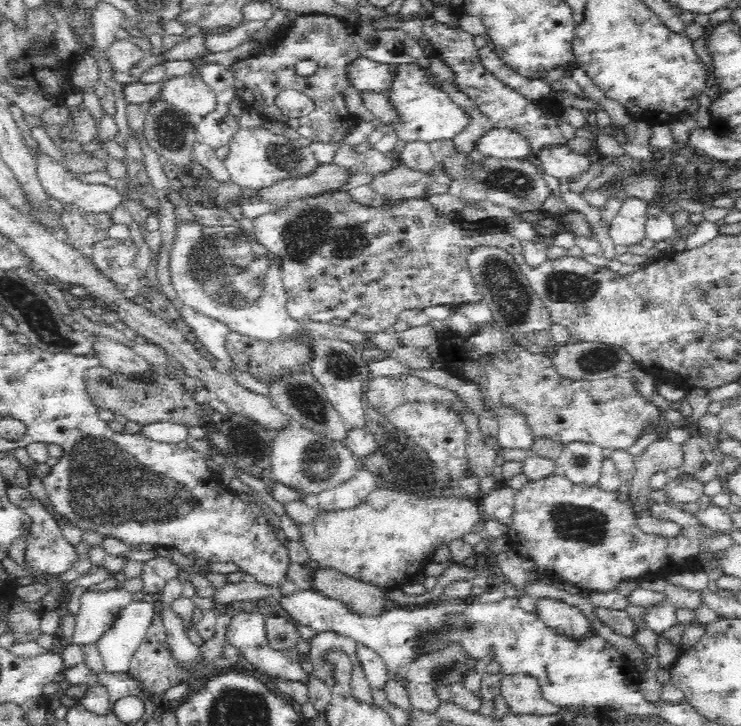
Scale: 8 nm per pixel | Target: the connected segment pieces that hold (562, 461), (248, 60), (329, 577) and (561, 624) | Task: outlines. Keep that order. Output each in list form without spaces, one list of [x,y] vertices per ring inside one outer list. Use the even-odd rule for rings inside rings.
[[[591,443],[566,444],[556,460],[559,473],[574,483],[598,483],[604,460],[602,451],[600,446]]]
[[[300,14],[286,32],[279,35],[279,42],[236,61],[231,67],[234,71],[236,96],[244,108],[258,111],[264,120],[284,121],[298,136],[308,137],[312,141],[324,144],[342,142],[357,123],[356,116],[348,111],[343,93],[351,85],[347,66],[360,58],[351,27],[348,21],[334,15]],[[299,60],[318,61],[318,72],[310,78],[298,76],[294,72],[294,64]],[[286,89],[303,92],[312,98],[314,111],[300,118],[282,114],[275,101],[278,93]]]
[[[321,566],[313,569],[311,578],[315,592],[343,602],[358,614],[377,615],[386,608],[386,592],[339,570]]]
[[[538,597],[535,599],[535,614],[558,634],[582,638],[593,630],[590,621],[574,605],[556,598]]]

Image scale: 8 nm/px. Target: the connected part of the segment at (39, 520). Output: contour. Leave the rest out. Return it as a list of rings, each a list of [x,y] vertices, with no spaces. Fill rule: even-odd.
[[[12,484],[7,490],[9,501],[19,506],[31,519],[32,524],[28,529],[26,538],[25,556],[26,566],[35,572],[36,575],[50,574],[59,576],[62,572],[67,572],[72,568],[72,564],[78,562],[78,552],[76,548],[66,540],[56,518],[50,513],[40,499],[32,495],[28,487]]]

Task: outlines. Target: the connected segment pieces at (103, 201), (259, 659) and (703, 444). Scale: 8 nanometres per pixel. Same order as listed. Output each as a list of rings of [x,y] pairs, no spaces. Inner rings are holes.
[[[41,151],[35,156],[35,162],[42,188],[49,196],[59,200],[61,203],[76,203],[86,213],[90,214],[112,214],[114,210],[126,206],[126,198],[122,195],[120,187],[82,183],[72,172],[56,164],[55,158],[51,158]]]
[[[236,611],[231,617],[231,622],[225,635],[225,639],[234,646],[240,647],[242,656],[246,658],[253,668],[266,674],[267,676],[278,676],[292,682],[303,682],[307,684],[310,675],[300,666],[300,658],[298,651],[295,648],[290,648],[290,651],[276,652],[267,646],[265,633],[265,618],[267,615],[255,612]]]
[[[704,433],[701,436],[690,436],[681,444],[681,448],[685,455],[681,472],[694,475],[704,484],[714,477],[722,477],[722,455]]]

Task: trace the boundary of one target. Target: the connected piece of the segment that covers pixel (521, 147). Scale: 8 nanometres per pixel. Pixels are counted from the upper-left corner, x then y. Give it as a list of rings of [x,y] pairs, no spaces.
[[[492,128],[476,146],[476,154],[496,158],[529,158],[530,141],[523,134],[508,129]]]

